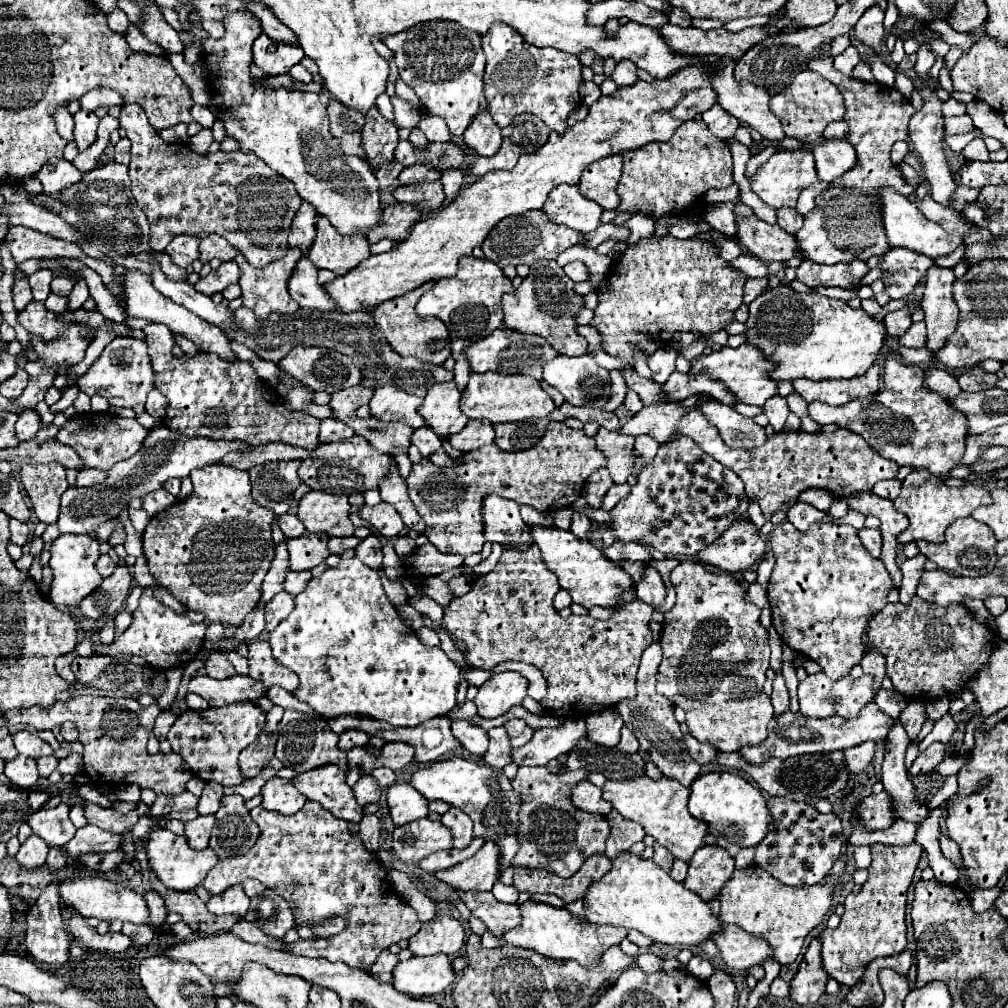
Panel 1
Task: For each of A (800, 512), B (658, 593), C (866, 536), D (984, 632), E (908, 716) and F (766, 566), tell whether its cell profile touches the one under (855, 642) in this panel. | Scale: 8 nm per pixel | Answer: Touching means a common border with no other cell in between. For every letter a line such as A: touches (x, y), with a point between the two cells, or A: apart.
A: touches (801, 529)
B: apart
C: touches (866, 547)
D: touches (880, 610)
E: apart
F: touches (773, 567)

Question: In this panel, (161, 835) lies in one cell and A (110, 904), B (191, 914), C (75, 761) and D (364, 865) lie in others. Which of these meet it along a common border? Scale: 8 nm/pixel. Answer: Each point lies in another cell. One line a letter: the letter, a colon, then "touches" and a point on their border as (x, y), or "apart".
A: apart
B: touches (164, 884)
C: apart
D: touches (208, 872)

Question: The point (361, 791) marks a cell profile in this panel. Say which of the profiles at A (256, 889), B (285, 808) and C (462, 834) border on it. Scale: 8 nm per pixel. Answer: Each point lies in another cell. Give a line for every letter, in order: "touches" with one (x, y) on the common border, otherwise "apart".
A: apart
B: apart
C: apart

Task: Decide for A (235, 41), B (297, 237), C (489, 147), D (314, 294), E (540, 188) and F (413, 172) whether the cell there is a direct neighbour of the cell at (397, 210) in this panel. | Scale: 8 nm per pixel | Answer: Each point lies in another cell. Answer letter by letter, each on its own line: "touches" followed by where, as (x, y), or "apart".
A: touches (380, 224)
B: apart
C: apart
D: apart
E: touches (412, 228)
F: apart

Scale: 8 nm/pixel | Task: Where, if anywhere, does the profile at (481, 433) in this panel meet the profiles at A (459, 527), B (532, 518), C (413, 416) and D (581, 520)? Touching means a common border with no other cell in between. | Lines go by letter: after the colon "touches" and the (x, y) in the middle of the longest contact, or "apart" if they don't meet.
A: touches (477, 447)
B: apart
C: apart
D: apart

